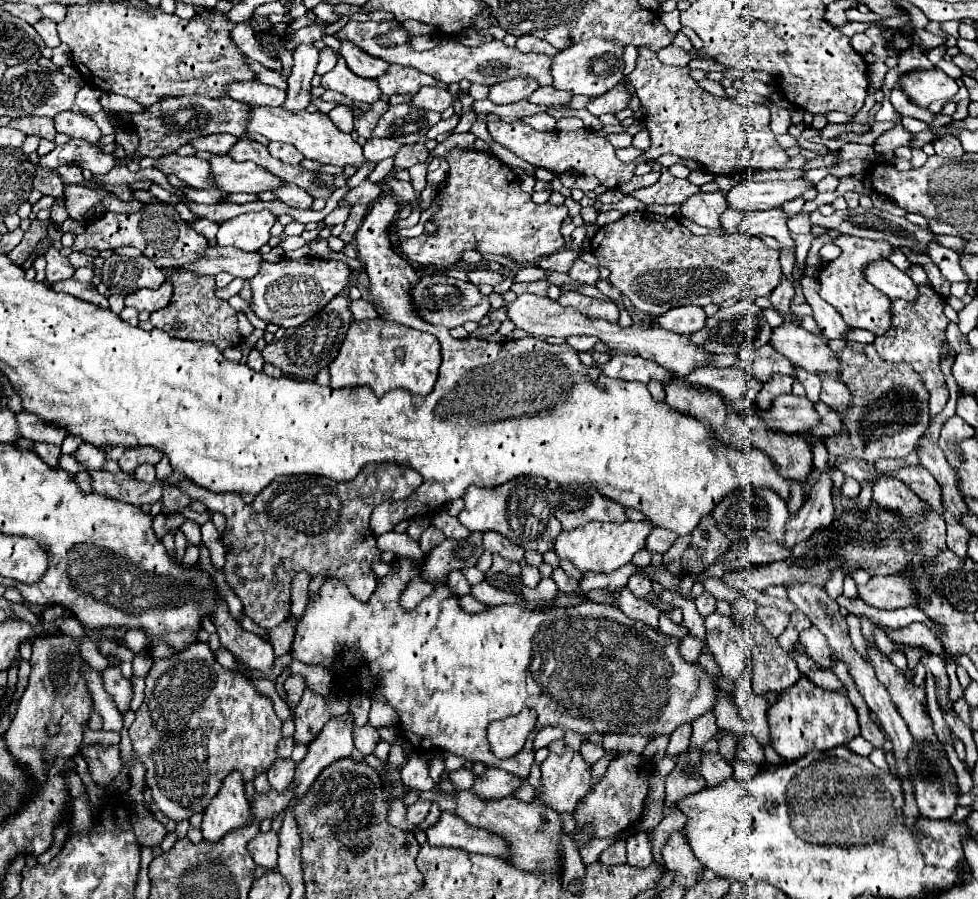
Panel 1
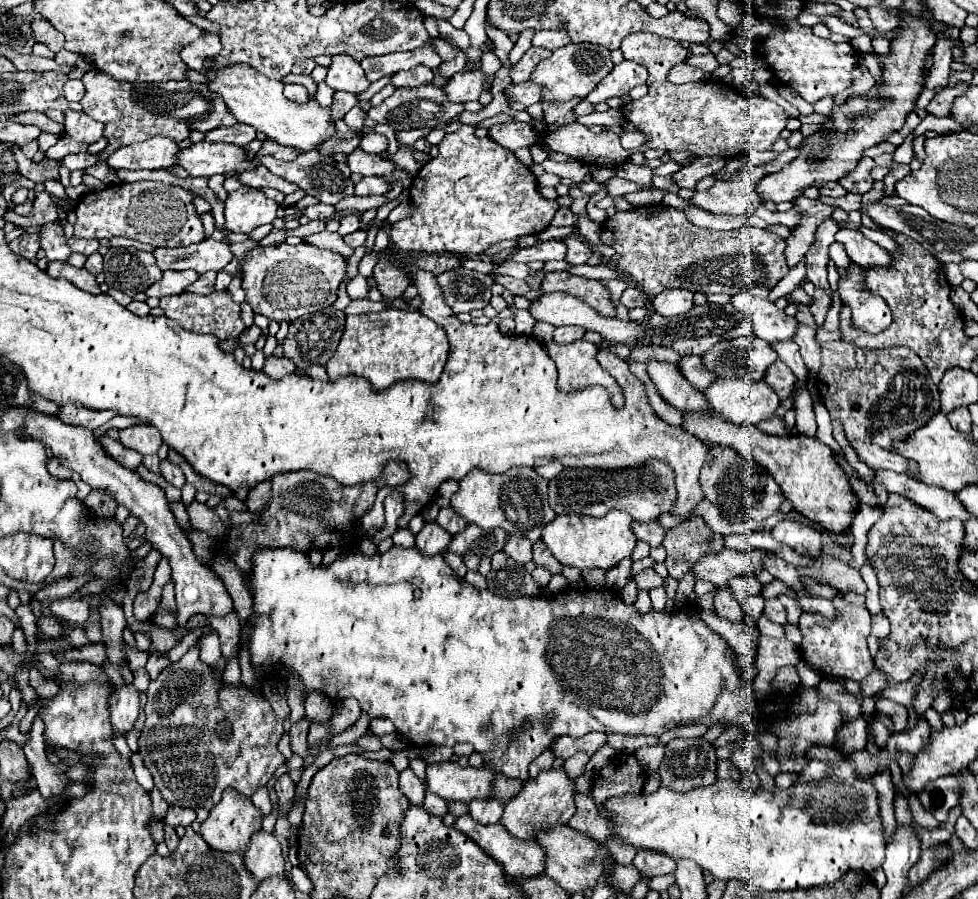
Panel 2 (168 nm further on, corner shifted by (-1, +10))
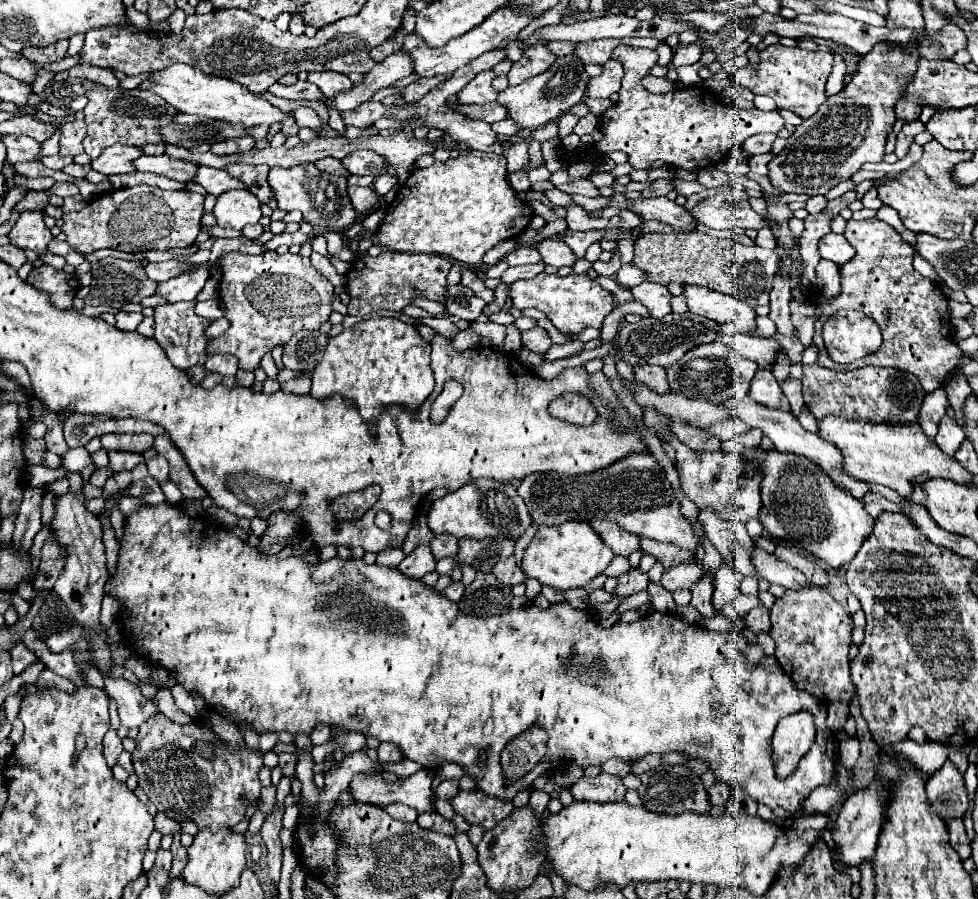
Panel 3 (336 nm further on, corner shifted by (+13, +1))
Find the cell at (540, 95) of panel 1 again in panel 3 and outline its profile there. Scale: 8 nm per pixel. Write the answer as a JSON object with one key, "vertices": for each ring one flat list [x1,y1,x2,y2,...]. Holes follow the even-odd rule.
{"vertices":[[484,103,484,105,458,105,458,113,470,119,482,119,486,123,496,123,506,119,508,111,498,103]]}

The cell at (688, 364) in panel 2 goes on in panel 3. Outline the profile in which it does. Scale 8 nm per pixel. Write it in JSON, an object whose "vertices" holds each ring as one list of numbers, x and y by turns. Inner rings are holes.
{"vertices":[[652,365,634,367,634,379,648,385,656,393,668,393,670,391,668,381,666,381,666,371,662,367,652,367]]}

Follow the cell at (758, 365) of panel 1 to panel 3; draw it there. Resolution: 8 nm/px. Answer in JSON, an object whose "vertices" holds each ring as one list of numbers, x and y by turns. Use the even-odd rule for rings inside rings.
{"vertices":[[724,343,698,345,696,349,690,349,680,361,676,361,676,365,670,365,666,369,668,385,672,393,680,393,690,399,706,399,712,403,720,403,726,397,738,397,738,399,746,397,750,389,750,381,756,371,758,365,754,361,740,357]]}

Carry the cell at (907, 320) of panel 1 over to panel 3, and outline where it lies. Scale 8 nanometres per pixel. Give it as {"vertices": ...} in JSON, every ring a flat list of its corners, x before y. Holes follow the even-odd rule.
{"vertices":[[850,219,848,225,846,225,846,231,844,231,844,237,848,239,848,243,856,249,856,255,852,257,852,261,848,261,846,265,840,267,840,277,842,277,842,283,840,283,840,295,834,297,834,299,826,299,820,295,820,291,816,287,812,287,808,291,808,301,810,303,816,303,822,313,820,317,816,319,814,323,814,345,816,347,824,347,822,345,822,325,826,323,826,319,838,311,838,309,856,309,860,313,868,313,868,317,872,317,880,331,882,331,882,347,874,353,874,355,868,355,860,361,856,361,854,365,842,365,842,371,848,371,848,369,854,369,854,367,860,367,860,365,878,365,878,367,894,367,894,369,900,369,900,371,908,371,908,373,914,373,924,391,926,393,932,393,934,389,942,387,942,383,946,381,946,377,950,375,950,371,956,367,958,359,962,357,960,349,956,347,956,343,952,341,952,335,950,335,950,315,948,315,948,299,946,295,942,293,942,289,932,283,930,279,922,277,914,267,912,267,912,255,914,255,914,249,884,221,880,219,866,219,866,221,854,221],[884,311,890,311,890,315,886,317]]}

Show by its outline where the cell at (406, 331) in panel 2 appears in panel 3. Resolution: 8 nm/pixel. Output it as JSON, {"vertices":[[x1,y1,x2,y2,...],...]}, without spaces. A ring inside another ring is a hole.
{"vertices":[[370,317,328,341,324,357,312,373,310,395,316,399,332,395,352,399,364,421,376,421,382,407,400,405,416,411,432,389,430,345,420,337,418,329,394,317]]}

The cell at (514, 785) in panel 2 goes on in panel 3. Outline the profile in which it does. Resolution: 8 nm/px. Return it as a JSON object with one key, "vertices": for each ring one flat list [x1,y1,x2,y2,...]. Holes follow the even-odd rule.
{"vertices":[[480,789,470,793,458,791,450,803,456,815,462,815,470,825,480,825,486,831,496,827,504,817,508,817,514,811,512,801,488,797,486,793,480,793]]}

